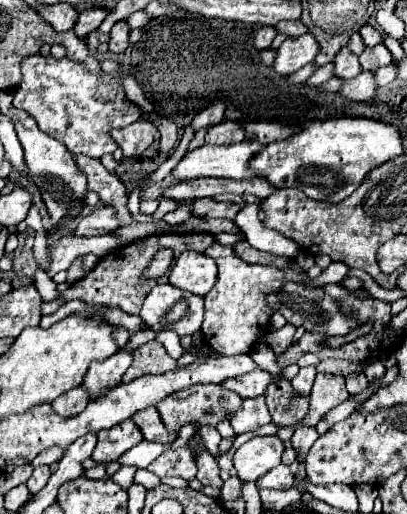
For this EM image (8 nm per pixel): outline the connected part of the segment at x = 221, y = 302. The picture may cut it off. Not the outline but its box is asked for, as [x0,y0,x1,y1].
[202,241,350,355]

